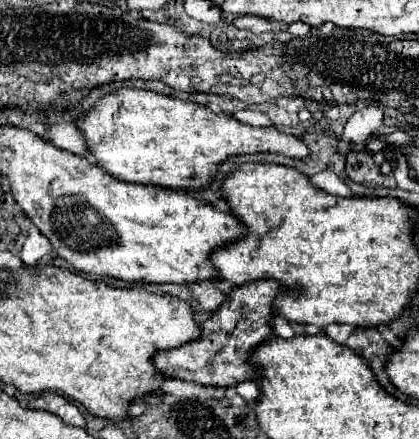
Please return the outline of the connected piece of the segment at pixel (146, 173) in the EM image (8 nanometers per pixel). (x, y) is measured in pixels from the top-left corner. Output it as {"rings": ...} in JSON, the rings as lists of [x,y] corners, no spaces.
{"rings":[[[119,88],[117,92],[105,94],[97,100],[97,104],[81,118],[75,120],[75,126],[83,134],[87,142],[87,158],[109,172],[113,178],[135,182],[135,184],[153,184],[163,188],[203,188],[213,178],[217,164],[233,154],[255,154],[255,152],[277,152],[291,158],[305,158],[309,154],[307,146],[287,134],[277,130],[275,126],[249,126],[241,124],[227,114],[215,114],[207,106],[199,106],[195,102],[183,102],[177,98],[169,98],[151,90],[137,88]]]}

